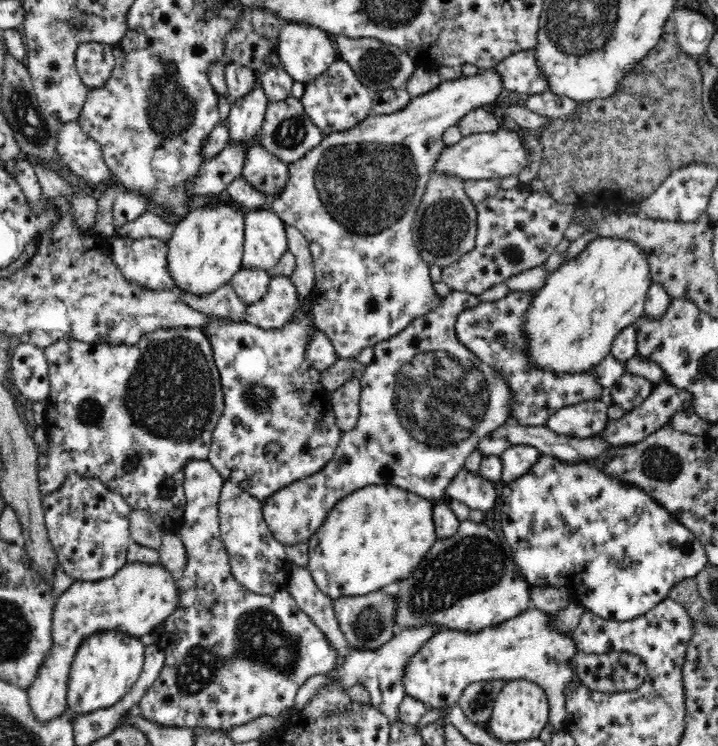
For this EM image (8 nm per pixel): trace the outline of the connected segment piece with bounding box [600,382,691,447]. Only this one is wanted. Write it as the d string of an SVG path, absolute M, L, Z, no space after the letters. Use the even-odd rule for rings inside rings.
M658 382L654 384L648 396L638 406L629 410L621 420L610 421L605 432L600 436L603 436L603 439L610 443L612 447L638 443L650 434L660 431L660 428L670 422L672 413L682 409L691 409L690 395L687 390L680 390L666 382Z

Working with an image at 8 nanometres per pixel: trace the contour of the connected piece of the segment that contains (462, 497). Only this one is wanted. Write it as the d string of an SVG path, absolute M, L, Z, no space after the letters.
M462 468L452 480L446 494L450 499L458 500L472 510L486 513L494 508L498 500L496 485L491 480Z

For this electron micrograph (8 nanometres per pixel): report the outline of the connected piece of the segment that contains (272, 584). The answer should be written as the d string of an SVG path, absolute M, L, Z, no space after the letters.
M224 482L220 492L219 527L223 545L227 548L234 578L249 591L259 595L272 595L288 584L287 548L280 544L266 526L263 502L242 491L242 486Z

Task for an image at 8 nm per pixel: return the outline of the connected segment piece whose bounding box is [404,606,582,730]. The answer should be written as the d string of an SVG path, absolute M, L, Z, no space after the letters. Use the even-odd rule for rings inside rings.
M531 606L516 618L475 633L441 630L408 664L404 674L405 693L424 704L442 708L458 704L463 690L473 682L528 680L546 692L550 704L549 723L561 730L567 717L566 692L570 686L582 683L572 661L581 652L572 633L560 631L554 622L556 615Z

